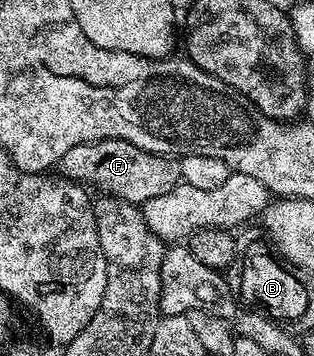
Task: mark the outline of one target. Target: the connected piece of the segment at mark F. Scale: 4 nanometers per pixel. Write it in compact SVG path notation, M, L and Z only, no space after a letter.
M94 140L91 144L72 146L72 150L58 161L56 168L62 171L59 173L65 179L73 180L75 184L99 188L99 193L139 206L148 202L148 198L168 194L168 190L176 187L182 179L177 159L149 152L127 140Z

